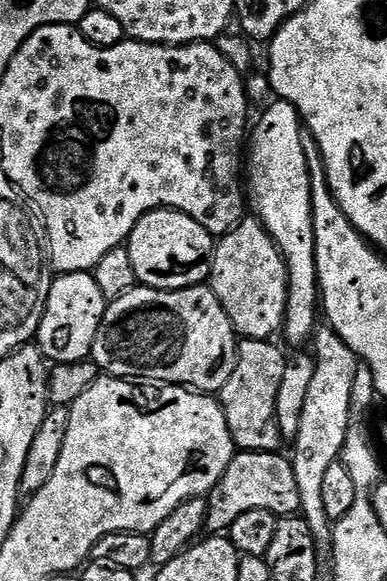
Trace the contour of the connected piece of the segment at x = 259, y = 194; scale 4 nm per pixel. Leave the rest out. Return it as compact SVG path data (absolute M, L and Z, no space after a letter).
M272 100L263 110L264 115L257 122L255 119L251 127L250 145L246 150L246 202L251 213L276 241L284 263L288 265L288 299L282 334L294 345L300 346L307 338L309 341L313 337L320 306L320 285L316 283L314 256L312 177L304 147L306 130L294 104Z

